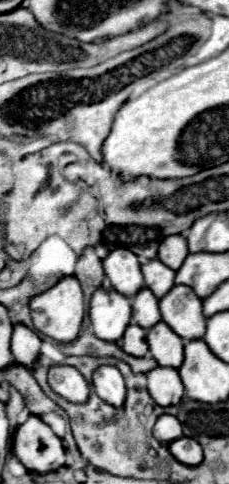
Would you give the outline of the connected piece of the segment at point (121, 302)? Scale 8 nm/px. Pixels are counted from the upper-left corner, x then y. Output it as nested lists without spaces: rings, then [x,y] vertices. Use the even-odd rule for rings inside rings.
[[[101,285],[89,303],[93,333],[105,341],[119,341],[131,321],[131,299],[109,285]]]

